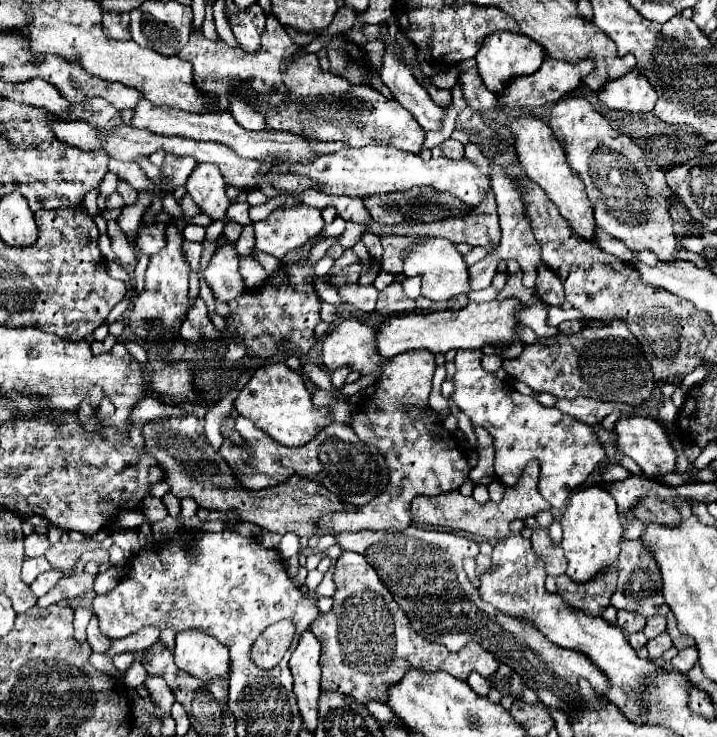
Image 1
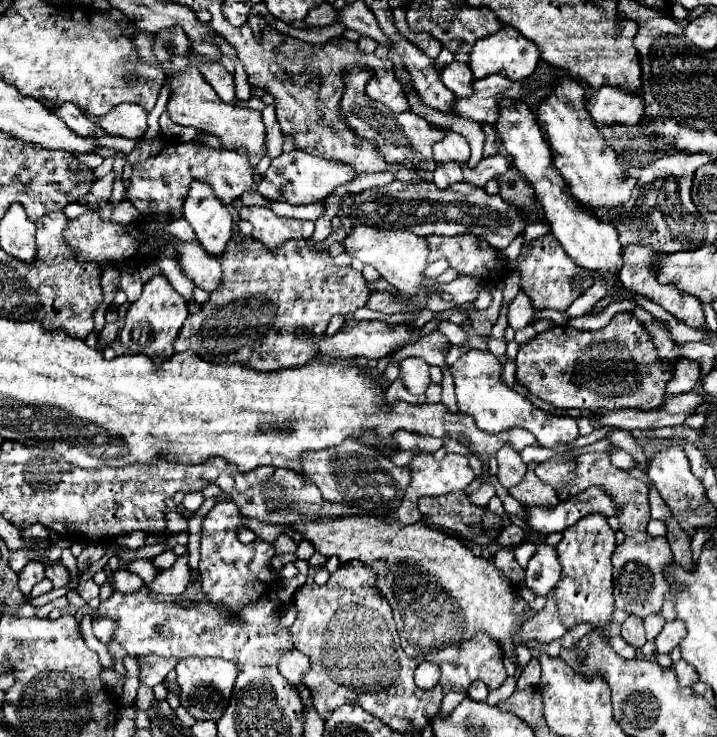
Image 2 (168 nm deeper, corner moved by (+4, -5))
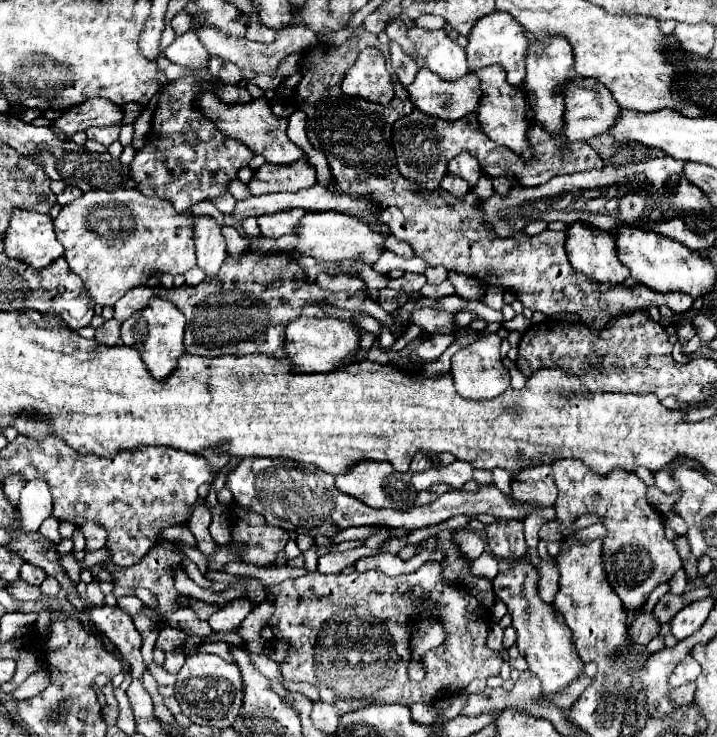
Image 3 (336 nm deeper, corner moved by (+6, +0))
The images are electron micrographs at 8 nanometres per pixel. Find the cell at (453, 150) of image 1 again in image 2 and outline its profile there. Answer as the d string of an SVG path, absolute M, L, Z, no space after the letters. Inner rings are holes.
M437 163L437 169L433 171L433 183L439 189L445 189L451 183L459 183L459 181L463 181L461 165L441 165L441 163Z

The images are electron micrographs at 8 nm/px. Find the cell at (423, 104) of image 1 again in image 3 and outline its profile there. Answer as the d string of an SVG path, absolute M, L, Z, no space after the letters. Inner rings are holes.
M463 152L457 158L453 158L449 162L449 172L453 176L463 176L463 180L467 180L467 184L471 188L475 188L475 184L481 178L481 166L479 166L479 162L469 152Z

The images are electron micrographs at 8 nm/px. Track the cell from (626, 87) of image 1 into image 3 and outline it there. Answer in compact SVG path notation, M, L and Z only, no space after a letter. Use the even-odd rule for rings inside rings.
M571 78L565 86L563 86L563 94L565 94L565 112L563 112L563 120L565 120L565 138L569 142L585 142L593 136L605 134L613 124L615 118L619 118L619 104L615 104L611 92L607 92L607 88L603 88L603 84L599 84L597 80L587 80L587 78Z

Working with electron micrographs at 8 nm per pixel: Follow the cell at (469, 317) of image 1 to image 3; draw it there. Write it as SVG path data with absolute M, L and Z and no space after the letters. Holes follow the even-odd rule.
M297 318L285 328L285 350L295 372L327 372L343 364L347 356L357 352L359 334L353 330L353 322L337 318Z

